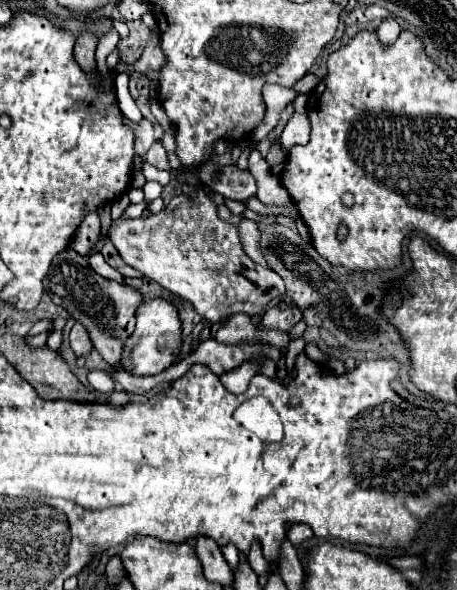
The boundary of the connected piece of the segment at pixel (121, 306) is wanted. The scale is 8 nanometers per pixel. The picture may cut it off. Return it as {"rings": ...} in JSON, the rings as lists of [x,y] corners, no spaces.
{"rings":[[[71,246],[55,258],[47,278],[43,280],[43,286],[55,304],[63,306],[69,312],[69,316],[73,316],[77,322],[81,322],[89,330],[93,346],[97,348],[101,358],[111,368],[121,368],[125,340],[135,330],[135,312],[139,304],[143,302],[141,292],[131,286],[125,286],[95,274],[89,268],[87,260],[81,258]]]}

